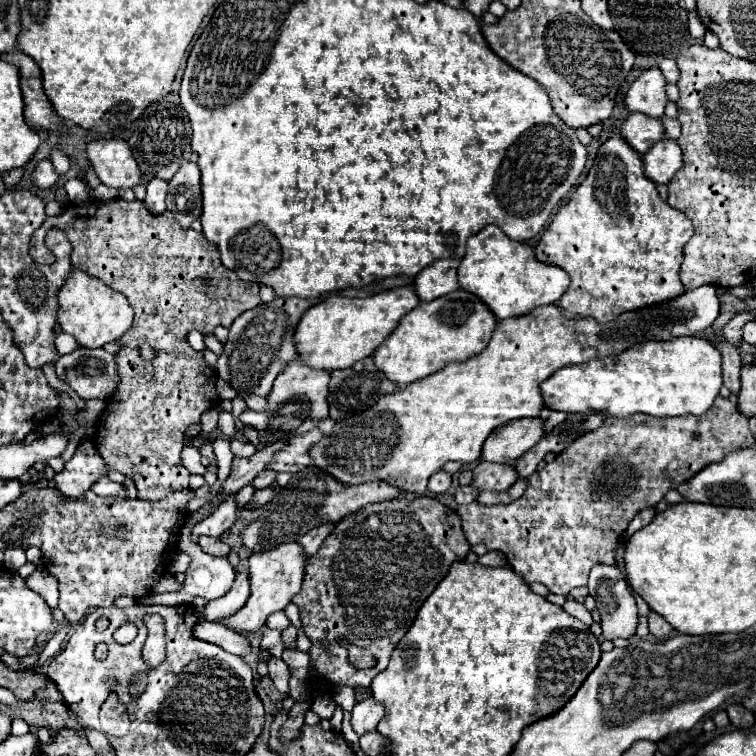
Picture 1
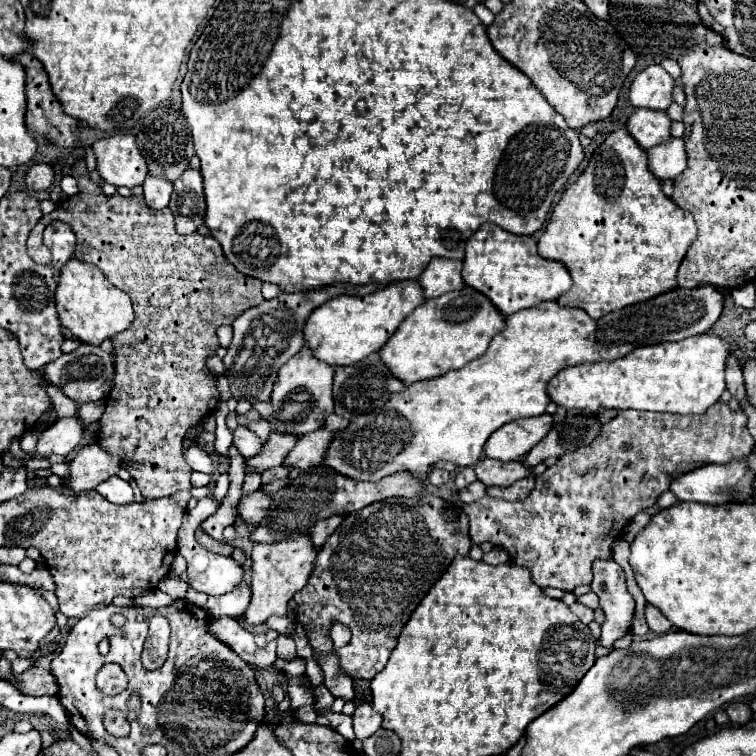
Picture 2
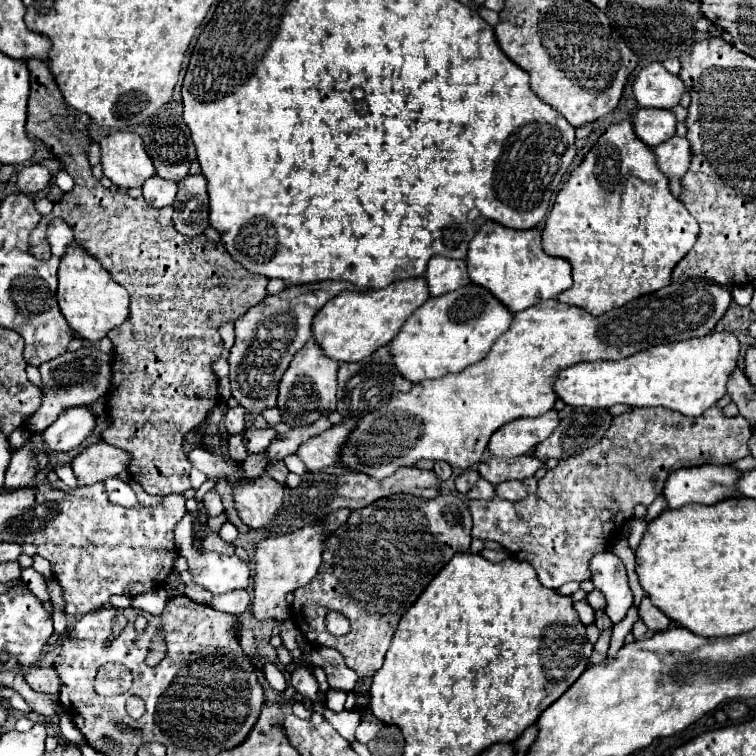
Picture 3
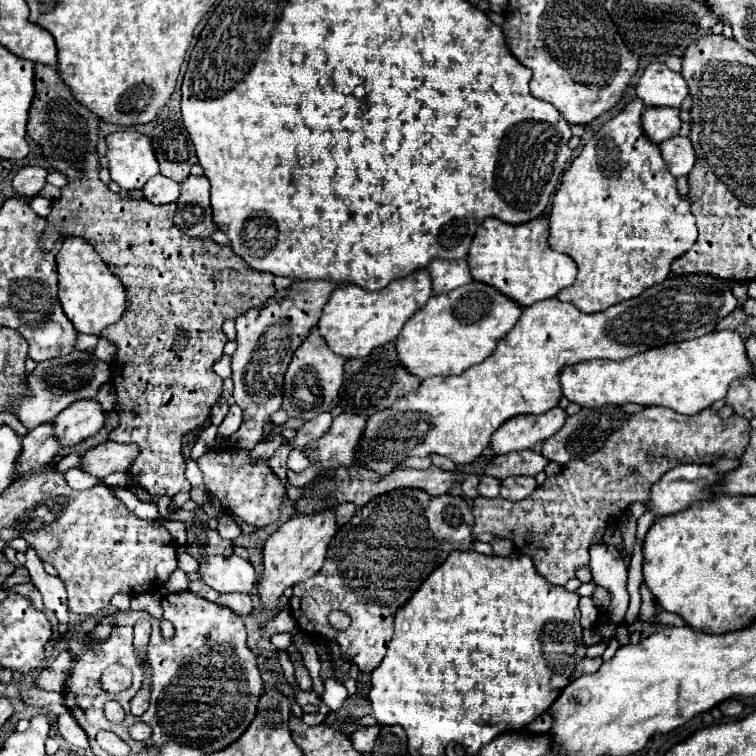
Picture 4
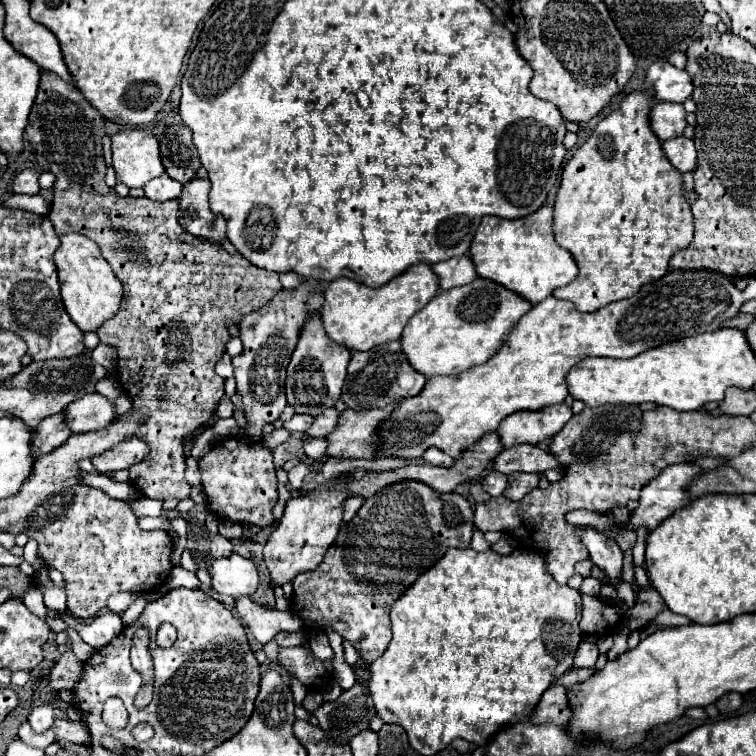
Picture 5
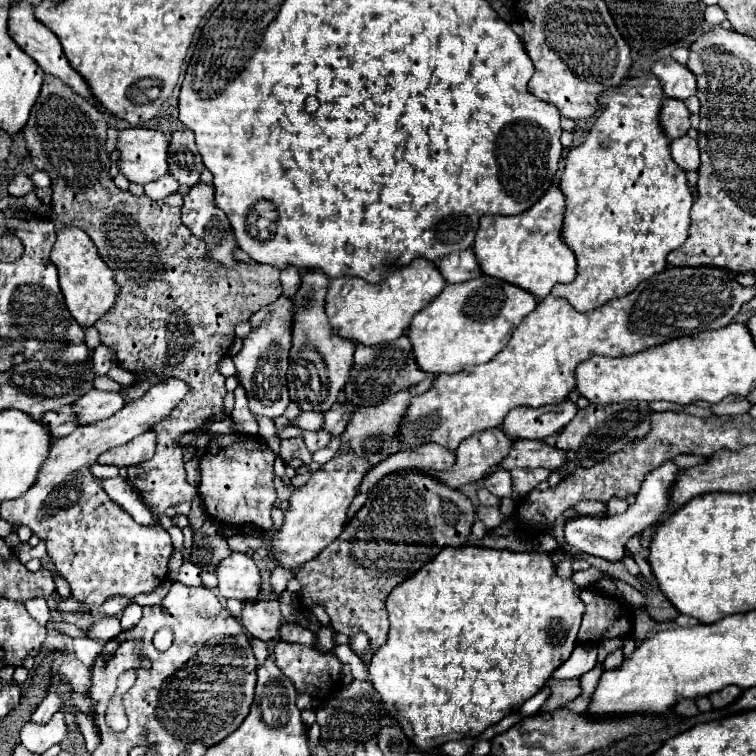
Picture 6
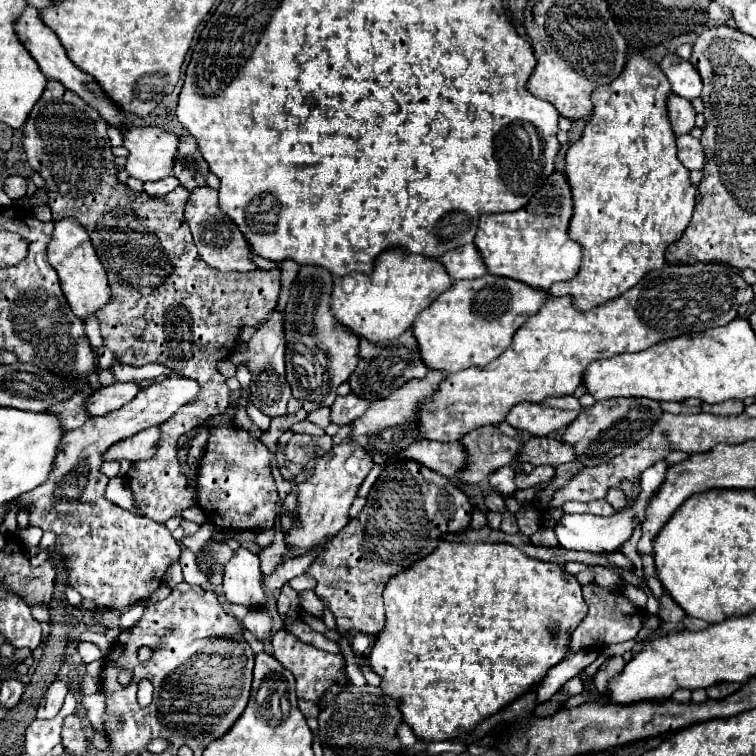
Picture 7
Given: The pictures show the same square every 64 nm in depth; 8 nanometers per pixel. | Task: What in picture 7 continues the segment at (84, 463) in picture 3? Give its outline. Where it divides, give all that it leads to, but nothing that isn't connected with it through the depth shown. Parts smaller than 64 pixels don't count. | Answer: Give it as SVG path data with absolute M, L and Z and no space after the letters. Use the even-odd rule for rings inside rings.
M148 428L136 436L120 440L118 444L112 444L112 448L108 448L108 452L104 454L104 460L148 460L156 454L158 438L158 428Z

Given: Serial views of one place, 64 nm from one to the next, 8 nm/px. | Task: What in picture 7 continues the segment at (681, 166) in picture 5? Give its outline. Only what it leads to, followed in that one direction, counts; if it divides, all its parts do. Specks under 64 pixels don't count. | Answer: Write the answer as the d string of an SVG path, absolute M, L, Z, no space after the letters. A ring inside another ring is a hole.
M684 134L676 140L676 144L678 144L678 158L688 170L702 170L704 168L706 156L704 156L704 148L698 138Z

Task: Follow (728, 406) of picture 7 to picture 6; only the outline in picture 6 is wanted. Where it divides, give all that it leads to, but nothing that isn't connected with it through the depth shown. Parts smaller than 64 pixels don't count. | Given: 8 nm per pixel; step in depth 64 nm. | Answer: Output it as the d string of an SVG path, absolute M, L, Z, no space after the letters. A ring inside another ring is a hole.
M728 396L720 404L710 406L712 414L720 414L720 416L724 416L724 414L744 414L744 412L748 412L748 408L750 408L750 402L742 396Z

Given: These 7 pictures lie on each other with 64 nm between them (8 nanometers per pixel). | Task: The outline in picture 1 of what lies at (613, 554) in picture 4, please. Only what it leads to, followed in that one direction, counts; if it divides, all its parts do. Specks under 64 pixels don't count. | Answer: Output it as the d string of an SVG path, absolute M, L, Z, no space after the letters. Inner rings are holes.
M596 564L590 570L590 582L588 582L588 590L590 596L594 596L596 600L596 608L600 610L602 616L602 636L606 640L614 640L614 638L632 638L636 632L636 624L638 624L638 612L636 612L636 602L634 596L622 576L622 572L616 566L608 566L608 564Z

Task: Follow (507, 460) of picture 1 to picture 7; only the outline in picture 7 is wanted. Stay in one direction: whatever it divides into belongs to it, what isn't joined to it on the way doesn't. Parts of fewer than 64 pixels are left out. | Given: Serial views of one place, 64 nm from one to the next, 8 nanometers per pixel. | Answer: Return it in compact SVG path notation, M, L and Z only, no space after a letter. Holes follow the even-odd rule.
M574 396L548 398L540 404L516 404L512 412L508 412L506 422L514 428L528 430L532 436L548 436L560 428L566 428L580 414L580 410L582 406Z

